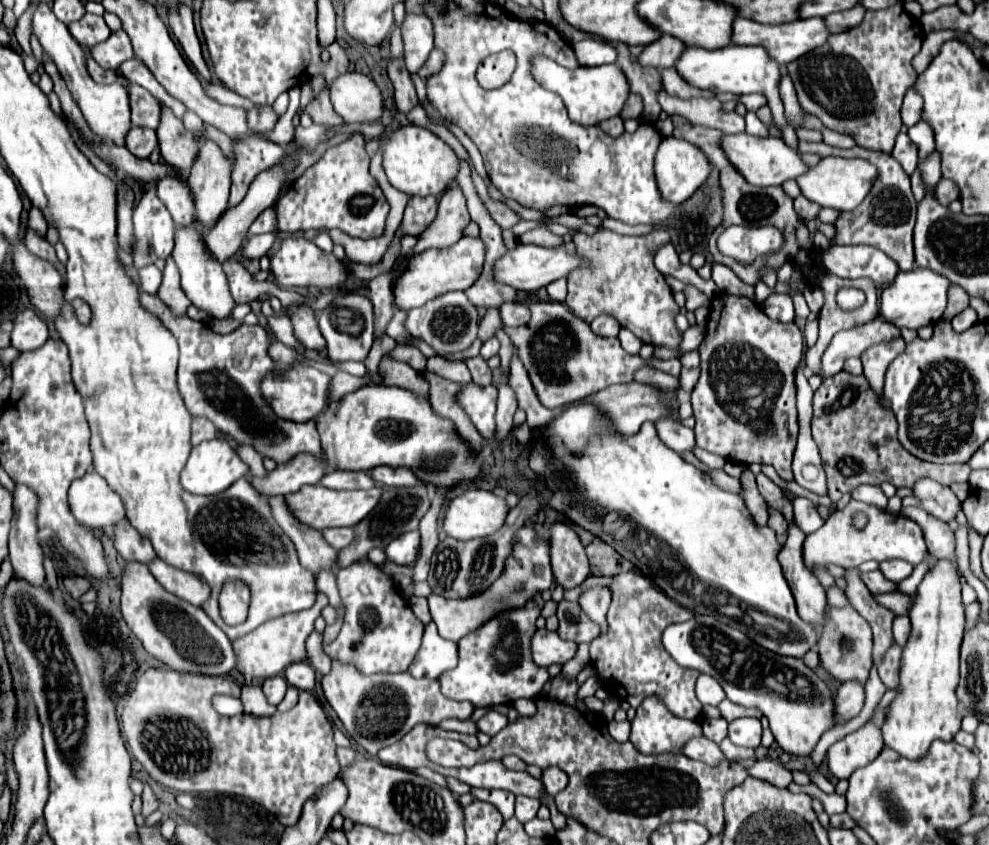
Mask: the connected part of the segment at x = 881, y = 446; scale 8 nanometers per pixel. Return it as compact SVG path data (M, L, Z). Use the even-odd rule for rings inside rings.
M850 372L824 378L822 386L814 392L812 400L812 438L820 450L822 464L828 476L828 496L836 504L842 494L854 490L860 484L892 482L896 488L912 488L920 478L932 478L944 486L952 482L968 482L968 464L932 464L912 458L900 446L896 436L896 416L878 404L876 394L864 376L852 376Z

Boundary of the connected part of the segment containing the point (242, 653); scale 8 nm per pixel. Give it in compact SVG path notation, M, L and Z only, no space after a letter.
M318 592L316 604L312 608L300 610L300 612L294 612L294 614L286 614L286 616L280 616L280 618L274 618L268 624L261 625L249 634L246 634L244 638L236 638L232 642L232 648L234 648L234 654L236 654L236 670L248 682L252 682L252 680L264 680L268 676L278 676L288 664L304 660L306 638L314 630L314 622L320 616L320 612L322 612L322 608L326 604L328 604L326 594Z

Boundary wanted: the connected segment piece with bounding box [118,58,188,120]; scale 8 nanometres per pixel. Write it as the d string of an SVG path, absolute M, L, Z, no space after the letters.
M132 58L130 62L126 62L126 64L122 64L120 68L118 68L122 74L124 74L124 78L126 80L130 80L130 82L136 82L136 84L140 84L142 88L146 88L150 94L154 94L160 102L164 102L168 108L172 108L172 112L176 114L176 118L184 118L184 114L188 112L188 108L180 102L180 100L176 100L176 98L172 98L158 82L156 82L156 78L152 78L152 72L138 60L138 58Z

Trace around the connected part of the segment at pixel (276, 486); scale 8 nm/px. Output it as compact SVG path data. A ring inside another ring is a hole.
M298 454L296 458L278 464L274 472L268 472L266 478L248 474L246 480L264 496L286 496L288 492L298 492L304 484L318 484L326 472L326 460L316 462L310 454Z

